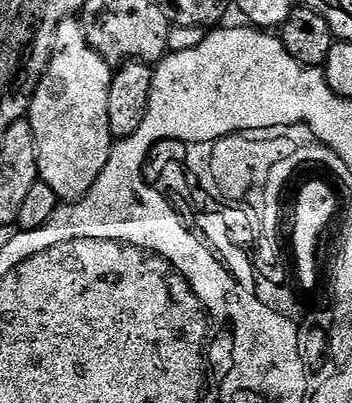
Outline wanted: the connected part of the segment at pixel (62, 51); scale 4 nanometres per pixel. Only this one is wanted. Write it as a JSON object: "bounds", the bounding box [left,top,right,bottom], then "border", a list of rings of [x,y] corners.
{"bounds":[28,19,114,202],"border":[[[79,19],[63,20],[52,43],[52,57],[36,87],[28,107],[36,153],[38,177],[61,202],[81,200],[98,182],[98,174],[112,153],[114,137],[110,130],[110,82],[113,65],[102,59],[86,42]]]}

